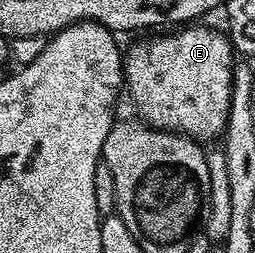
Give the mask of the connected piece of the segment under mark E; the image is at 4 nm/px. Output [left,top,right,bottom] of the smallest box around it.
[123,27,237,143]

